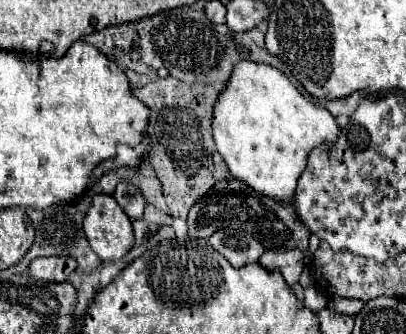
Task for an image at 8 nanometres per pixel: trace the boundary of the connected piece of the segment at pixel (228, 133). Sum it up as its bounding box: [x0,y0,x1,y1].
[212,61,340,201]

